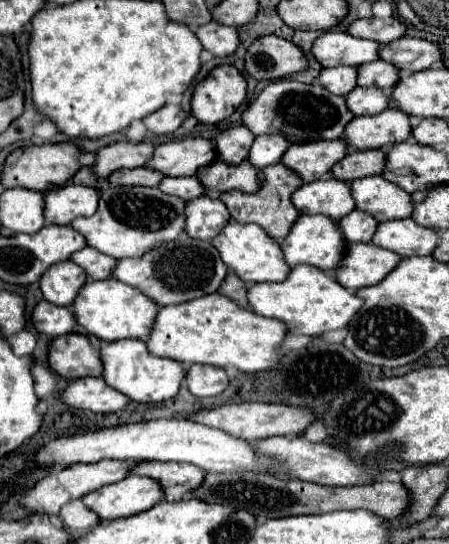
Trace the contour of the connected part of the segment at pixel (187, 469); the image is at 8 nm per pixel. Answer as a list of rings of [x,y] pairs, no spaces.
[[[143,461],[135,462],[129,470],[135,476],[147,476],[159,482],[165,502],[187,498],[197,484],[203,482],[205,472],[187,462]]]

